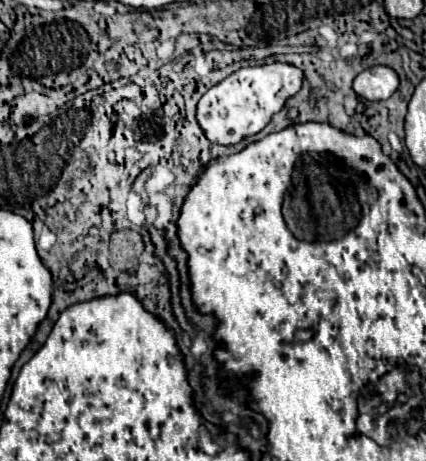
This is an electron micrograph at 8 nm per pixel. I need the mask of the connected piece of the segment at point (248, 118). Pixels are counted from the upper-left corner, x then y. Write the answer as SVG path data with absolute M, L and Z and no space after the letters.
M273 62L267 66L241 68L223 82L209 88L197 104L197 120L211 142L237 144L245 136L257 134L273 114L277 114L287 98L295 96L303 86L303 70L293 64Z

